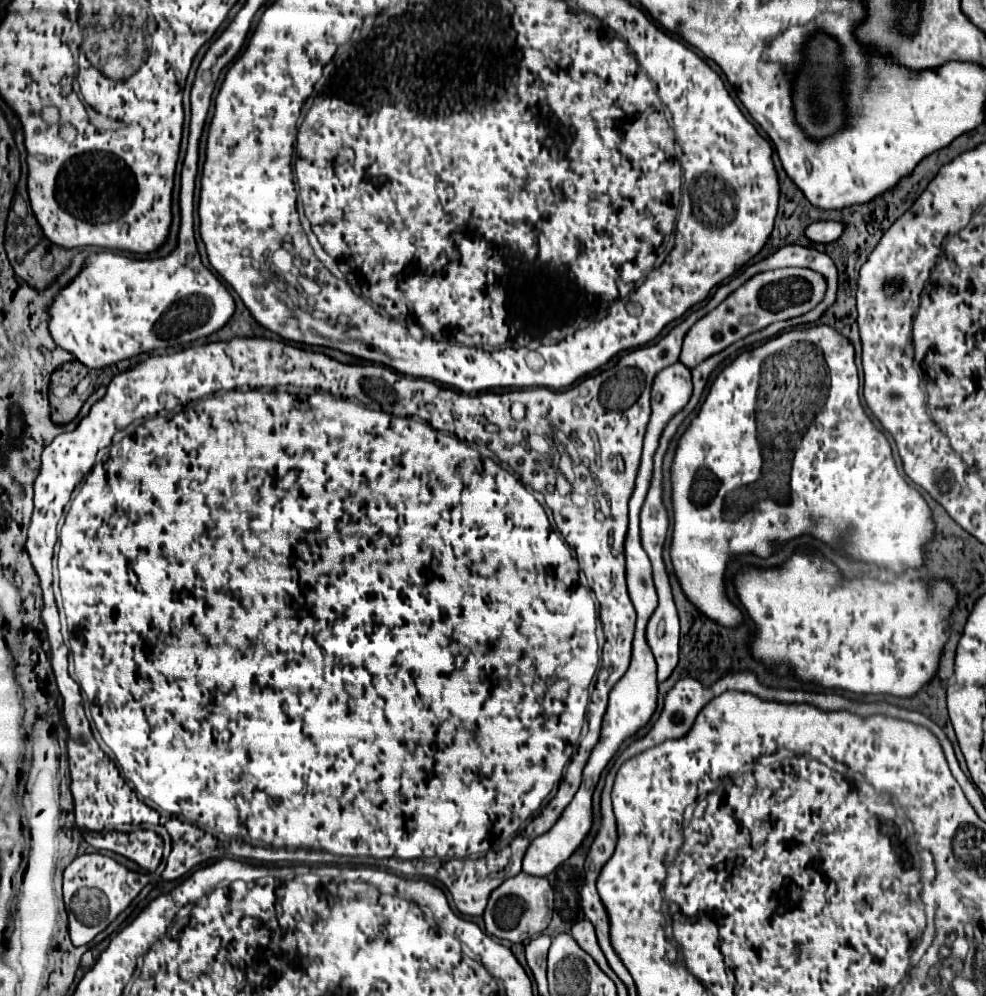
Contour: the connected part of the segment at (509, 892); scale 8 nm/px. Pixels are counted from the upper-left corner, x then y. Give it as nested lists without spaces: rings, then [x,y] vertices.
[[[521,872],[513,878],[507,878],[489,896],[489,904],[483,914],[487,932],[509,942],[523,942],[527,936],[543,932],[551,920],[551,898],[551,884],[543,876],[531,876],[527,872]]]

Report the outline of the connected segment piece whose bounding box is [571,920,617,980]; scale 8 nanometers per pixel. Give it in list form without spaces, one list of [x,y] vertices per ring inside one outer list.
[[[579,920],[579,922],[575,922],[573,928],[571,928],[571,936],[577,940],[577,944],[579,944],[585,952],[589,952],[589,954],[595,958],[595,962],[599,964],[599,968],[601,968],[611,980],[617,978],[617,974],[615,974],[615,972],[611,970],[611,966],[607,964],[607,960],[605,960],[605,956],[603,956],[603,952],[601,952],[601,948],[599,948],[597,940],[595,940],[595,928],[593,928],[593,924],[591,924],[589,920]]]

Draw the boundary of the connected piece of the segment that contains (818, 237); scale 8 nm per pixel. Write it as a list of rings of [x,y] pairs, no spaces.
[[[823,220],[815,222],[805,230],[805,236],[813,242],[835,242],[845,232],[845,224],[837,220]]]

